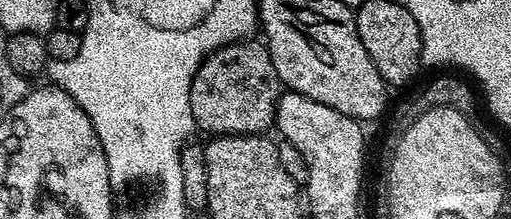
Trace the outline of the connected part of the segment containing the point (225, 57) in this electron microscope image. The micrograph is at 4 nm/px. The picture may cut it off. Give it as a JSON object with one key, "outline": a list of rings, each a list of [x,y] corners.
{"outline":[[[259,39],[237,40],[205,56],[190,86],[190,110],[202,133],[212,136],[255,136],[276,123],[276,102],[282,85],[267,47]]]}

